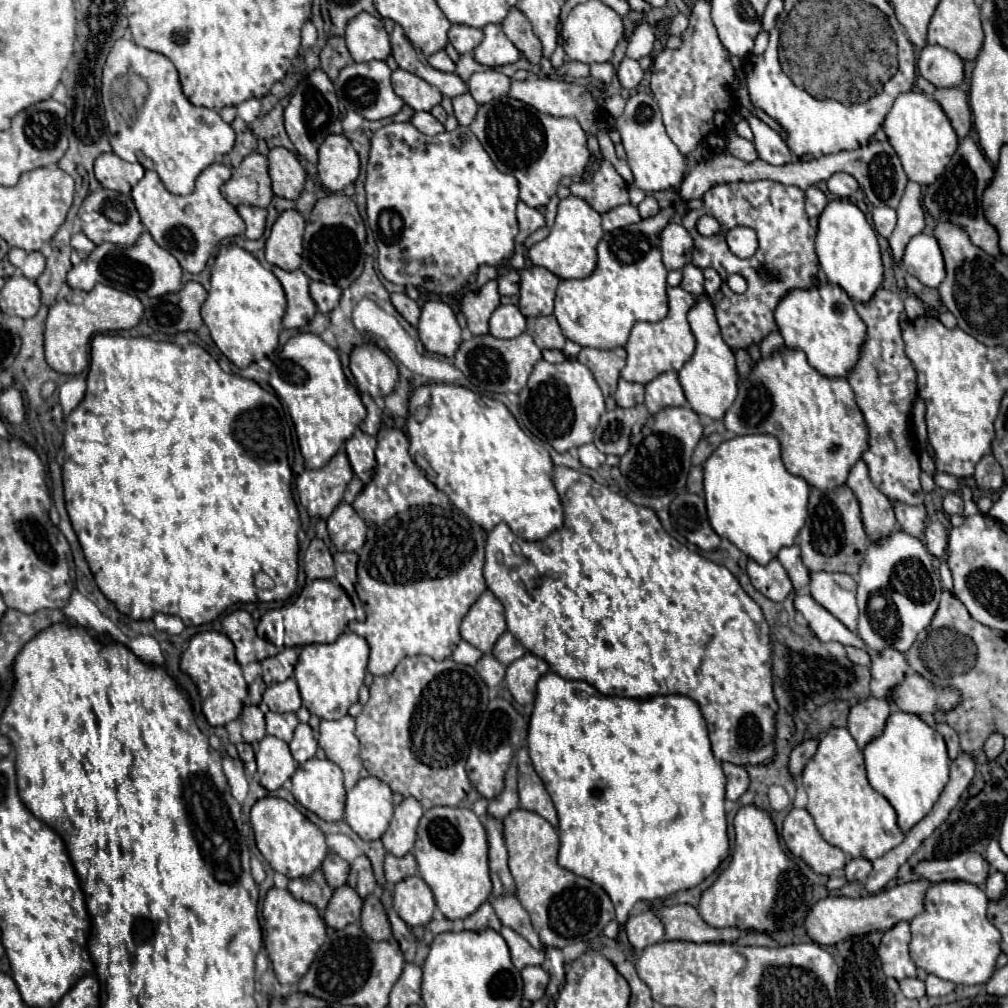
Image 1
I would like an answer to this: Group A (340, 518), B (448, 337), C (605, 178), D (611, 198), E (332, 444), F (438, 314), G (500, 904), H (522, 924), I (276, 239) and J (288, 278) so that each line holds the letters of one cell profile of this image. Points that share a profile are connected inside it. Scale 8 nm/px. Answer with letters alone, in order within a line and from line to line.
A
B F
C D
E
G H
I
J

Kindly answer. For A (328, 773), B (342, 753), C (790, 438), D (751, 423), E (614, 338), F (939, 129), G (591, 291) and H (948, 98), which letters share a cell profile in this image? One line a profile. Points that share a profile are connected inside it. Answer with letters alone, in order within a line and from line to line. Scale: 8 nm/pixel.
A
B
C D
E G
F
H

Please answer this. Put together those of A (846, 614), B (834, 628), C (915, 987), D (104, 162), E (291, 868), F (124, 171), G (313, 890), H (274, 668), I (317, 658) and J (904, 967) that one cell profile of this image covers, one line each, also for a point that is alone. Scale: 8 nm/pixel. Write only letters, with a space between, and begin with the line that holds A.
A
B
C
D F
E
G
H
I
J

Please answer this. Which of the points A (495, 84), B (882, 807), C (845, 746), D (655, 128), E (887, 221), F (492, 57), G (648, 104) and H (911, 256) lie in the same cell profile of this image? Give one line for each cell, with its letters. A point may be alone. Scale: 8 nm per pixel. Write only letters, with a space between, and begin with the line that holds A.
A
B C
D G
E
F
H

